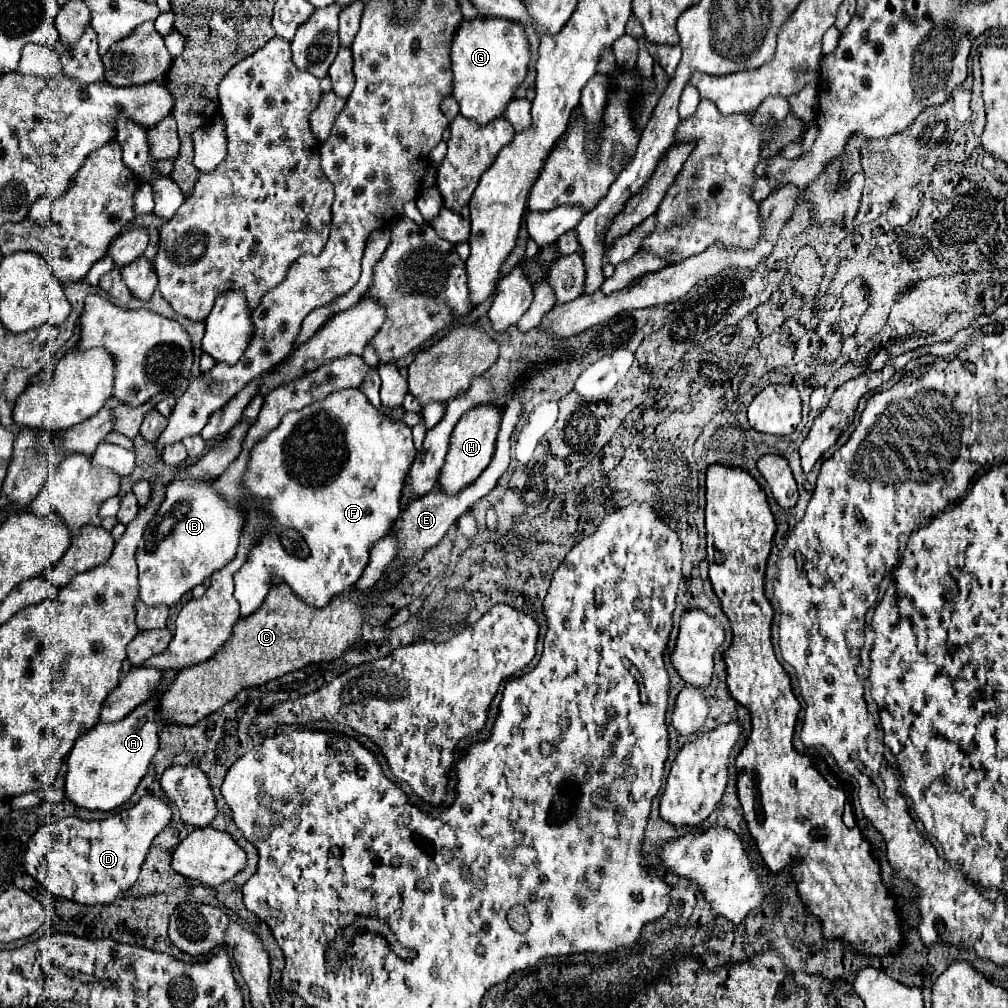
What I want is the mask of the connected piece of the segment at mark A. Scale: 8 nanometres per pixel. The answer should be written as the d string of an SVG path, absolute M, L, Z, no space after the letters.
M157 689L149 699L137 705L125 719L117 723L97 723L81 735L67 757L65 793L75 805L89 811L113 811L125 805L139 781L145 777L151 759L159 749L159 721L157 721Z

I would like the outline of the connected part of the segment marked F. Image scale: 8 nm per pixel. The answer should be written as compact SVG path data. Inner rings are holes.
M359 389L335 391L323 401L287 413L281 425L253 447L243 485L253 499L267 505L279 525L297 529L303 535L309 545L309 557L305 561L289 561L289 553L279 543L279 531L267 531L265 539L249 553L247 563L235 573L235 599L241 605L241 617L255 613L271 587L281 581L311 607L325 607L331 597L349 591L369 561L371 545L385 537L391 521L399 515L403 479L415 455L411 427L385 417Z

